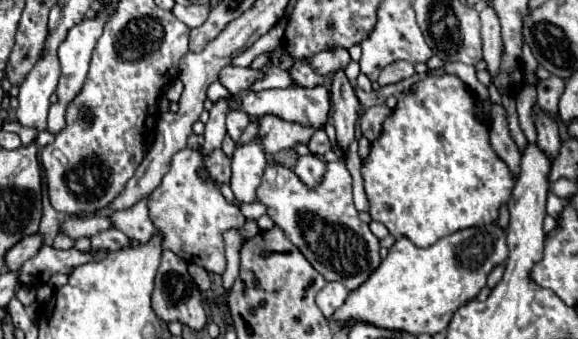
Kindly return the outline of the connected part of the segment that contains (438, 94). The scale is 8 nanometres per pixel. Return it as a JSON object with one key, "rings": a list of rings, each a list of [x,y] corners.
{"rings":[[[427,76],[415,84],[415,92],[401,92],[393,116],[385,120],[379,140],[373,142],[369,158],[361,166],[371,218],[385,224],[389,232],[409,238],[415,246],[431,246],[457,230],[493,224],[499,206],[511,198],[513,178],[505,162],[491,150],[489,128],[475,118],[475,98],[457,76]]]}

